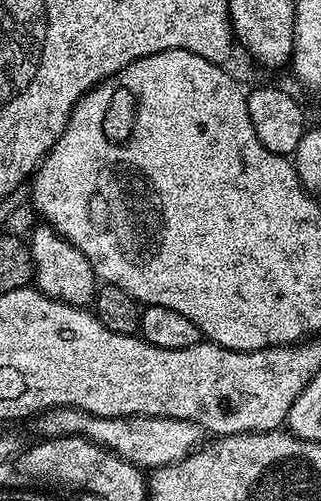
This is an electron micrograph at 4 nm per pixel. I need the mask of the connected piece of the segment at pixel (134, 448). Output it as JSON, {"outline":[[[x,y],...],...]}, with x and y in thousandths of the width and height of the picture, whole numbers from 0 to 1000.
{"outline":[[[227,812],[146,816],[106,834],[125,874],[271,872],[449,940],[480,940],[514,928],[548,928],[564,916],[636,886],[632,850],[548,832],[305,832]]]}

